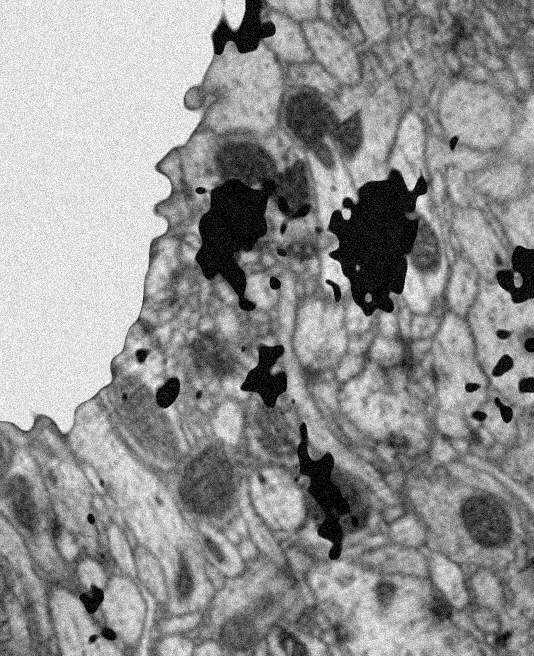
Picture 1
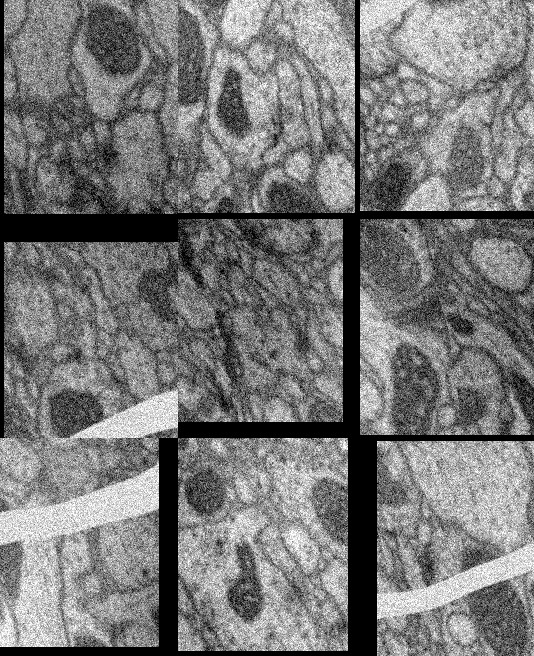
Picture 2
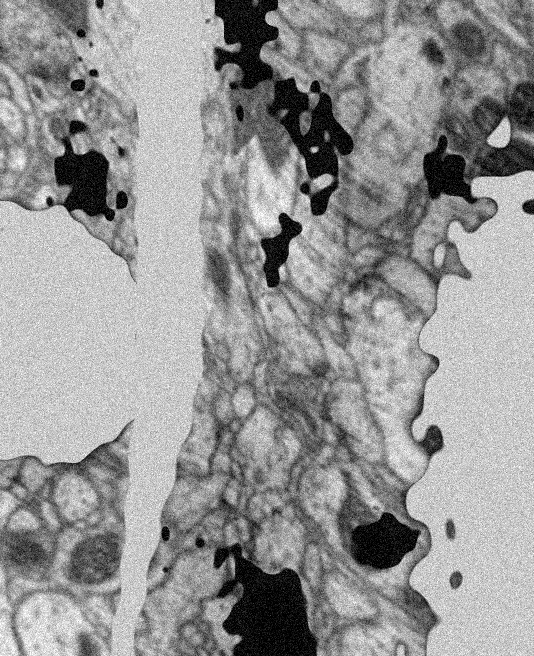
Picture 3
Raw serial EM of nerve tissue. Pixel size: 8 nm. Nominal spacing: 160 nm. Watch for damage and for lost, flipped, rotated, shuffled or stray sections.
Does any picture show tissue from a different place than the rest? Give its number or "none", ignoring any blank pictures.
none

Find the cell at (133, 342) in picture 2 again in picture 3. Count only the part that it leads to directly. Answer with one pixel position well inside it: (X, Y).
(9, 114)

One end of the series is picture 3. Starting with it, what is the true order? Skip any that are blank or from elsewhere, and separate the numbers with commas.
3, 2, 1

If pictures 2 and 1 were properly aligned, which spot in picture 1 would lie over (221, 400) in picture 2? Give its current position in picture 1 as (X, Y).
(158, 374)

